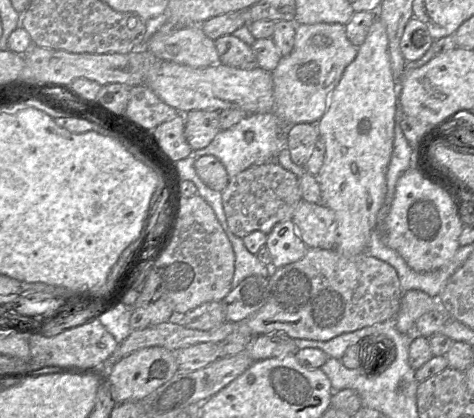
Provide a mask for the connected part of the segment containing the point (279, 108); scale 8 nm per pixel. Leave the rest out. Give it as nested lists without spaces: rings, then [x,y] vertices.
[[[339,23],[296,24],[295,41],[292,51],[282,56],[277,67],[271,72],[274,87],[273,112],[288,125],[317,123],[329,103],[331,91],[341,79],[344,69],[354,60],[358,47],[346,35],[346,27]]]

